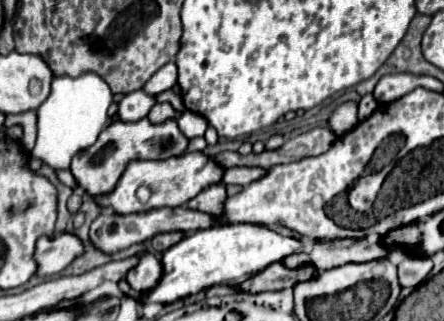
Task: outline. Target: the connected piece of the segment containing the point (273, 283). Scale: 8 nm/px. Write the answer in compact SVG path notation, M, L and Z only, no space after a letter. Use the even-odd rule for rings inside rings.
M277 262L261 270L253 276L253 280L247 280L239 284L239 290L251 290L251 292L267 292L267 290L285 290L293 288L297 282L307 282L309 278L317 276L315 266L299 266L299 268L287 268L285 264Z

